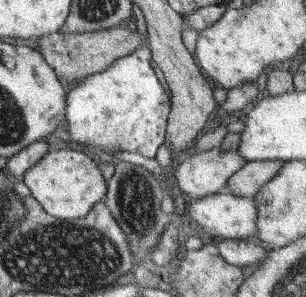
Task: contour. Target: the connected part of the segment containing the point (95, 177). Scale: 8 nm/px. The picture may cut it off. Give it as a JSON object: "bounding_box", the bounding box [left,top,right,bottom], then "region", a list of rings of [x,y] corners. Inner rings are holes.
{"bounding_box":[24,150,106,219],"region":[[[57,150],[47,153],[41,161],[24,174],[24,183],[31,195],[48,215],[58,215],[58,219],[81,219],[94,204],[105,200],[106,181],[95,160],[84,152]]]}

